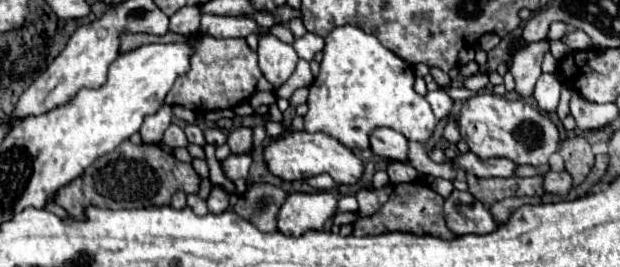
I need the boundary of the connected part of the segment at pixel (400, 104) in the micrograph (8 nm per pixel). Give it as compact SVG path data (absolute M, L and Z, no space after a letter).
M349 24L337 26L325 36L321 72L309 88L309 112L305 114L305 132L323 132L351 150L363 150L369 148L369 134L379 126L387 126L403 134L407 140L425 144L431 138L437 120L431 112L429 102L413 90L413 80L413 66L387 50L377 38Z

